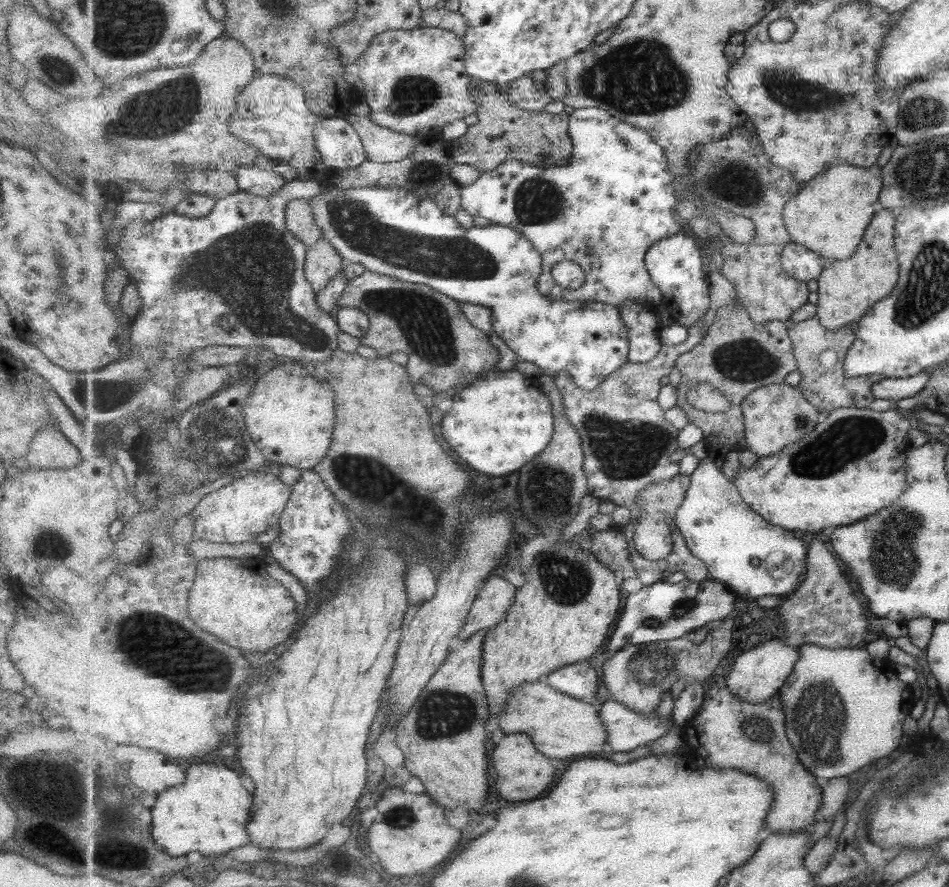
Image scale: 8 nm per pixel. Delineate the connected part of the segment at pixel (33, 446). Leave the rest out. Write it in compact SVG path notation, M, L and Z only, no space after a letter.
M50 425L32 436L24 456L30 468L70 469L80 463L81 454L61 434L57 426Z

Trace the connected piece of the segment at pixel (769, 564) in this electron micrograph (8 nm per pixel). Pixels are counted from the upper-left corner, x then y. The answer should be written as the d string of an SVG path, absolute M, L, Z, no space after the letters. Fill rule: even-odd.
M709 456L700 460L697 470L690 476L690 489L683 506L677 511L676 522L691 552L709 567L710 578L725 583L735 593L752 599L791 594L791 590L799 584L801 574L807 572L809 546L805 546L801 538L795 538L792 530L779 528L755 512L744 501L735 482L729 480L720 465Z

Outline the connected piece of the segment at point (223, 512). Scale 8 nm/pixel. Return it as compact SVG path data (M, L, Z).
M254 472L239 475L239 478L233 482L217 489L216 491L207 493L199 504L190 512L194 522L194 538L205 539L209 542L255 542L259 538L259 534L267 532L269 528L275 524L280 524L281 517L292 495L292 487L284 484L273 473Z

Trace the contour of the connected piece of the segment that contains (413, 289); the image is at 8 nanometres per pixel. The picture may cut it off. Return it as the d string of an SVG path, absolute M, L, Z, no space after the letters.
M365 271L361 276L348 280L337 306L353 307L368 313L371 327L361 339L365 346L376 350L378 357L387 357L393 352L405 352L408 356L406 368L414 384L425 384L433 393L447 392L457 388L455 394L473 384L490 371L497 369L502 354L496 346L490 346L489 334L477 328L462 311L457 300L433 290L430 286L406 283L395 277Z

